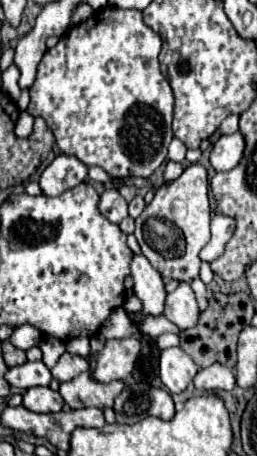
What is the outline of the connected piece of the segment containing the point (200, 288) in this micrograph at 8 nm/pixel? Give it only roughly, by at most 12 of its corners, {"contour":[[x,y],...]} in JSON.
{"contour":[[200,278],[190,282],[200,308],[206,310],[206,284]]}

